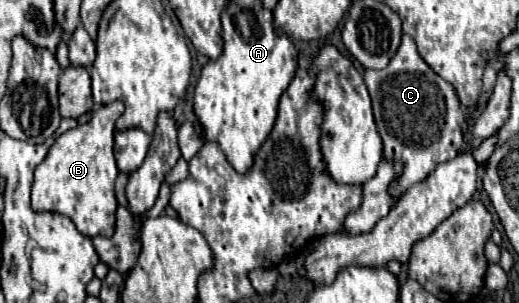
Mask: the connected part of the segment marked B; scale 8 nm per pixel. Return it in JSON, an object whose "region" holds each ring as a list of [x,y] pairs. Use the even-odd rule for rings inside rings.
{"region":[[[121,101],[103,105],[85,125],[77,125],[55,139],[45,161],[35,169],[31,189],[33,211],[57,211],[67,215],[77,231],[89,239],[97,235],[111,237],[115,233],[117,199],[113,185],[119,171],[113,157],[113,133],[115,121],[121,117],[123,109]]]}

